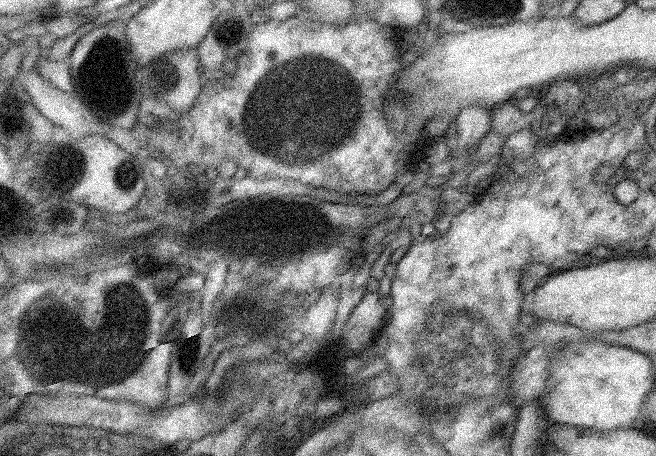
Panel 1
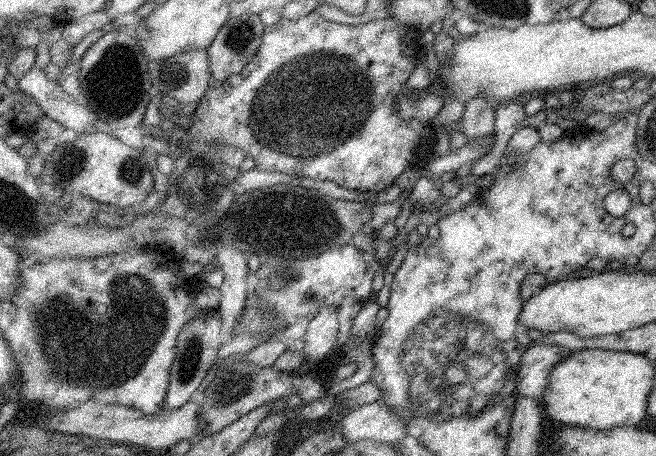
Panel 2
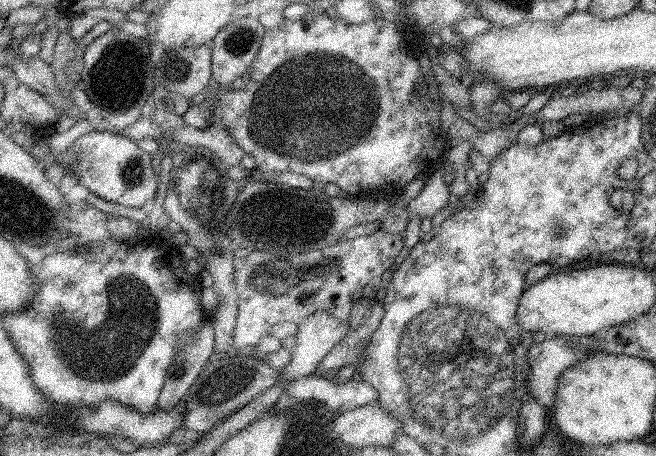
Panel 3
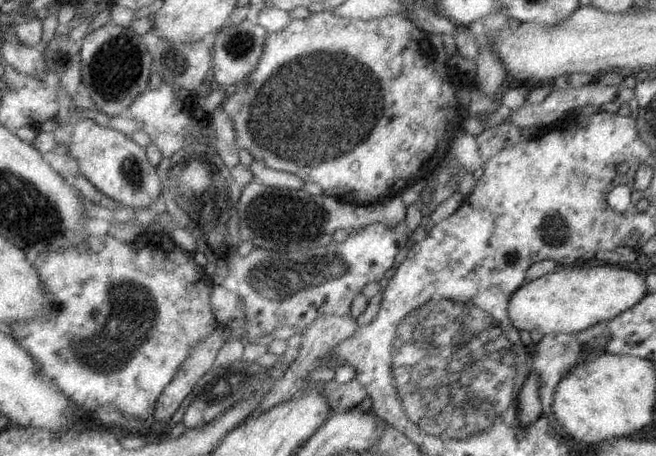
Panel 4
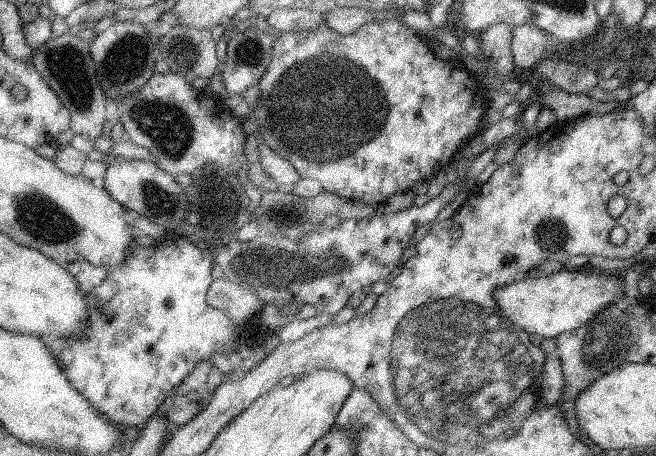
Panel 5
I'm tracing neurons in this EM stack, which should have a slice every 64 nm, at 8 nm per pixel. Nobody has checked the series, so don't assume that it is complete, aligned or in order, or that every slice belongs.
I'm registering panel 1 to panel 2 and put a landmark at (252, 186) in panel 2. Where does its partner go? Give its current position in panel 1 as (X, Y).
(242, 194)

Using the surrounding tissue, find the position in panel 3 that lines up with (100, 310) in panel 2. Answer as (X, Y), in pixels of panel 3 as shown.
(97, 311)

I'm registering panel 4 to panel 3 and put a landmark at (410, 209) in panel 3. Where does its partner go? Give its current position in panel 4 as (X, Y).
(405, 212)

